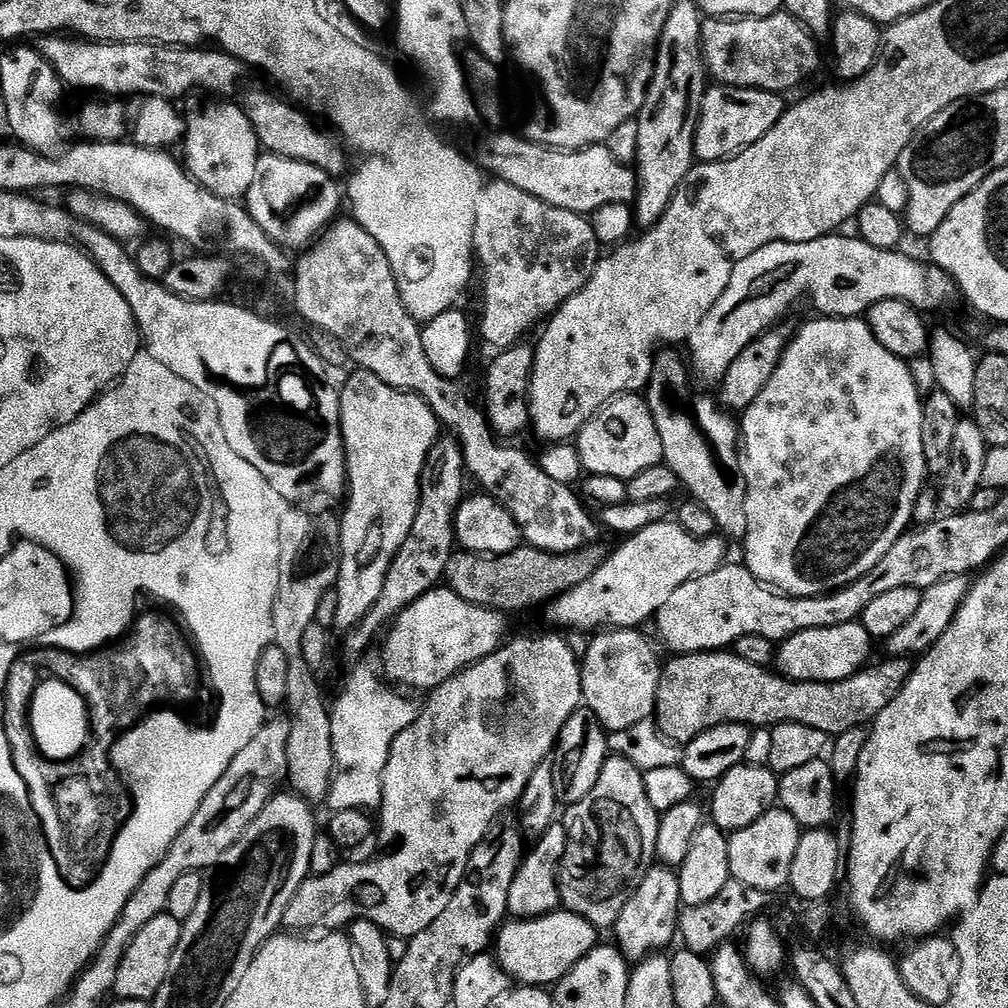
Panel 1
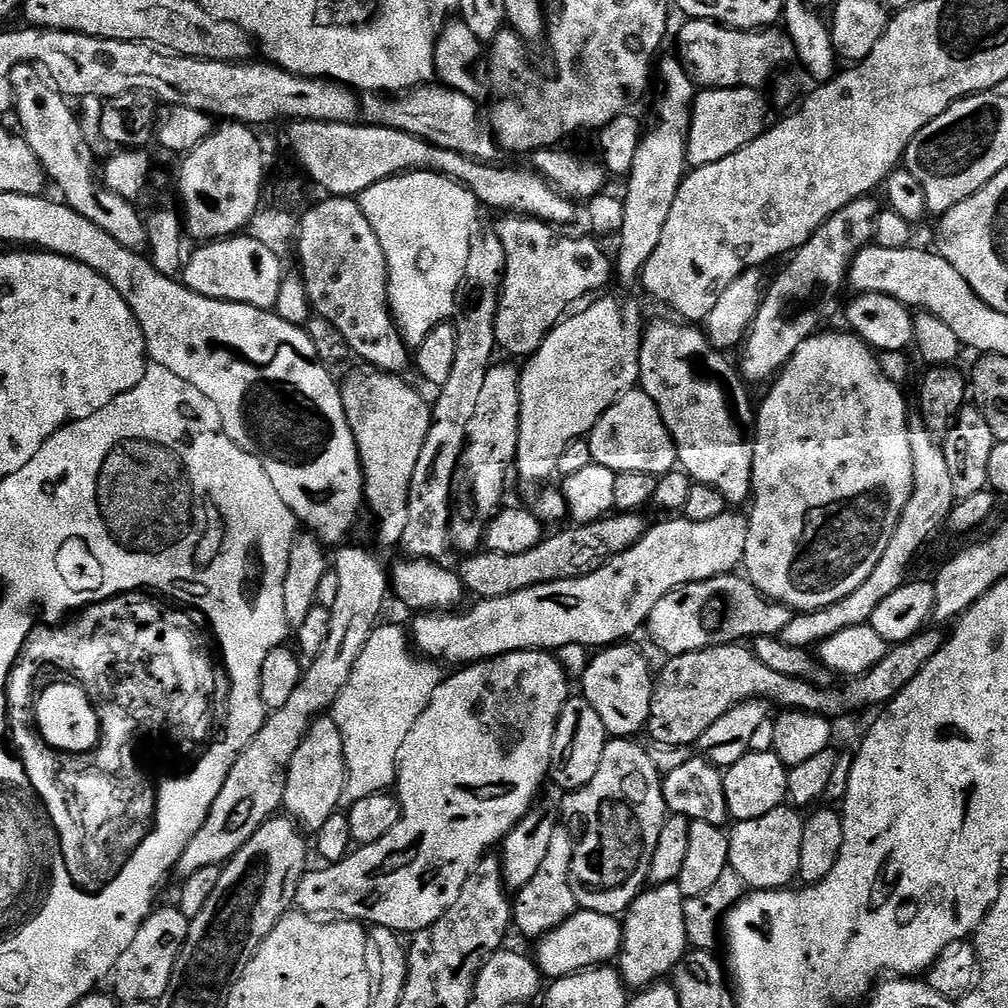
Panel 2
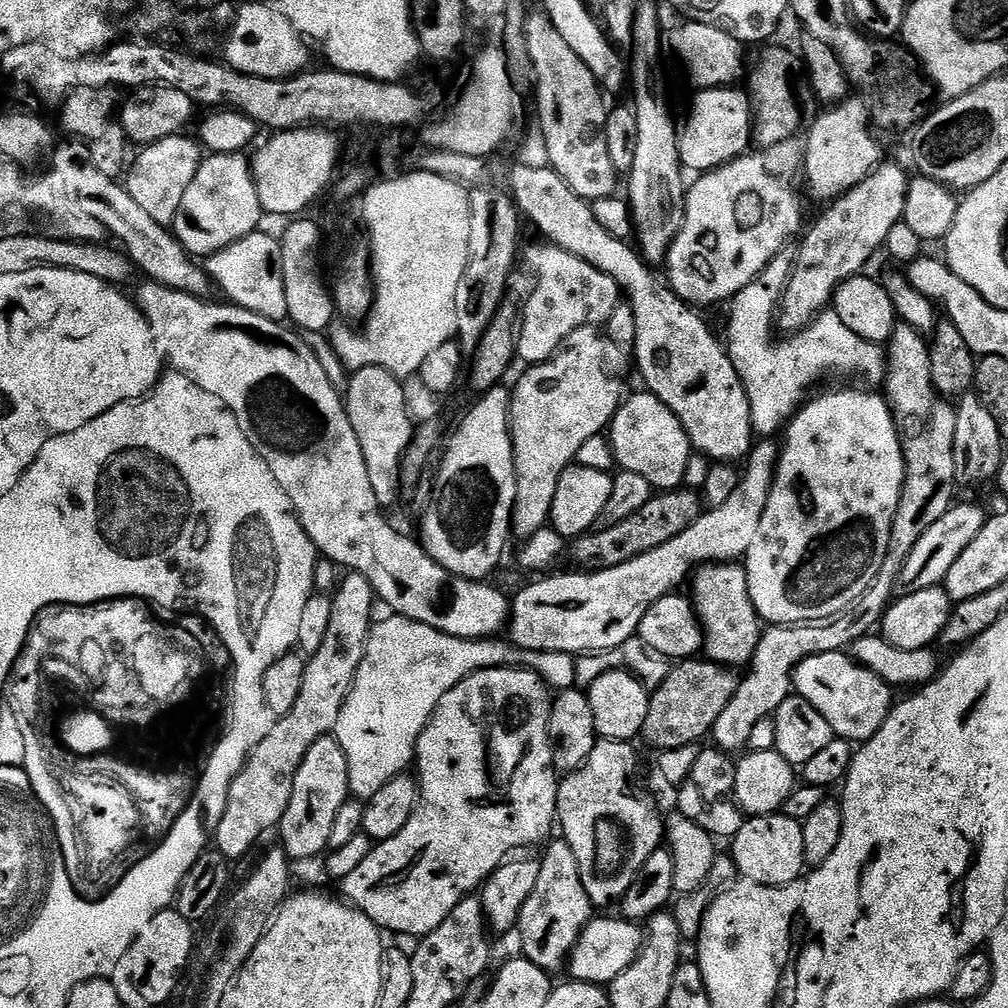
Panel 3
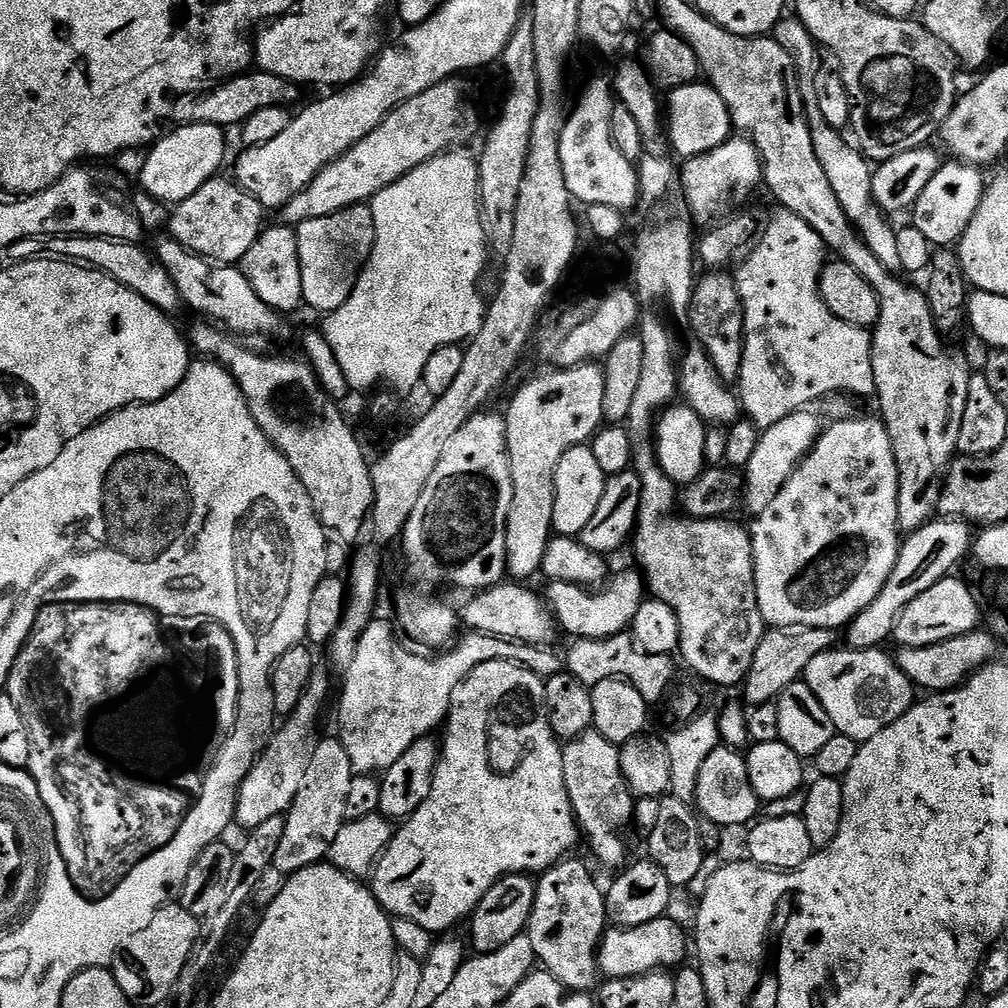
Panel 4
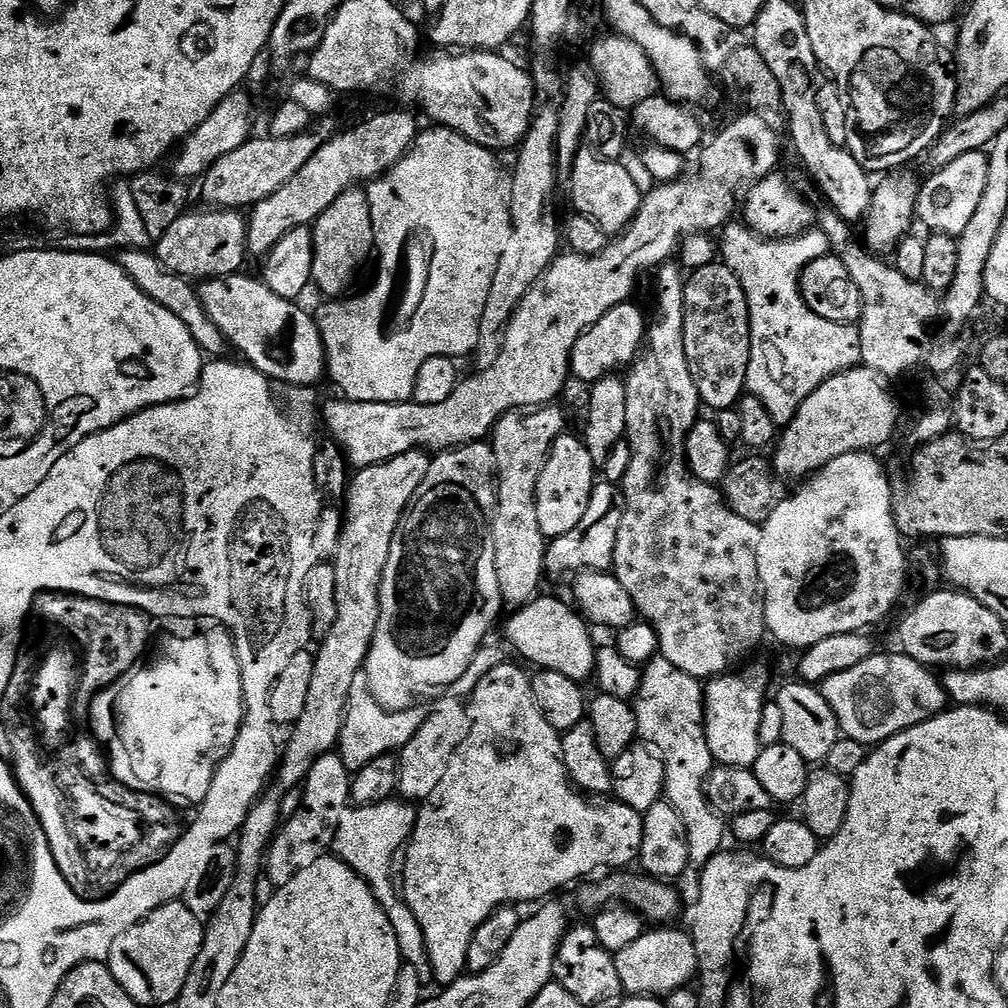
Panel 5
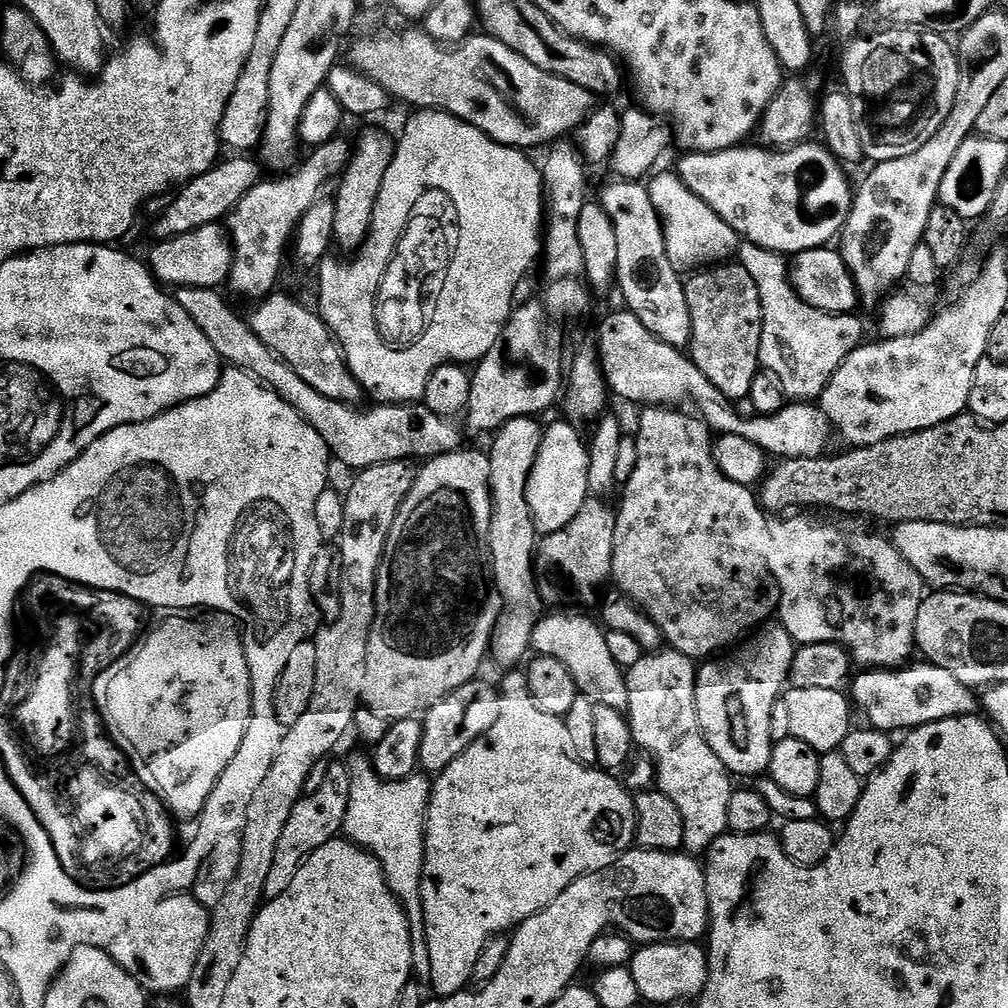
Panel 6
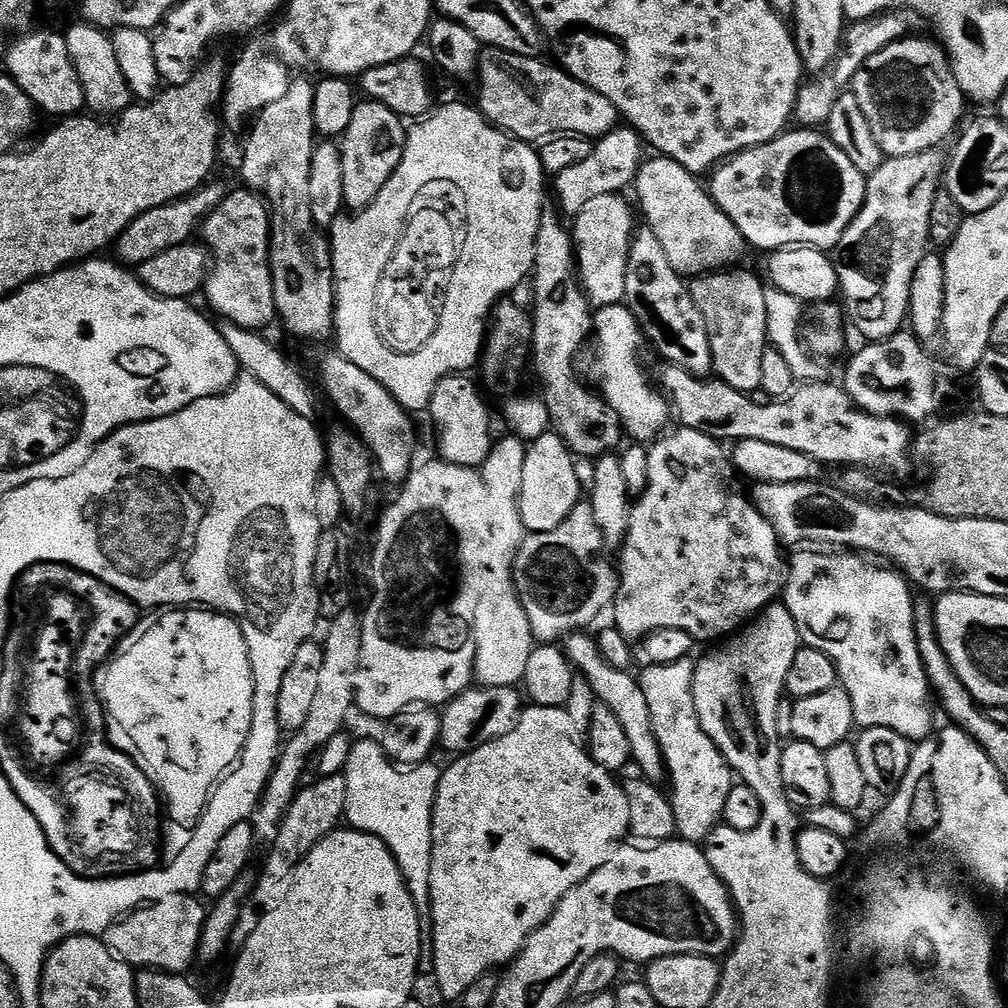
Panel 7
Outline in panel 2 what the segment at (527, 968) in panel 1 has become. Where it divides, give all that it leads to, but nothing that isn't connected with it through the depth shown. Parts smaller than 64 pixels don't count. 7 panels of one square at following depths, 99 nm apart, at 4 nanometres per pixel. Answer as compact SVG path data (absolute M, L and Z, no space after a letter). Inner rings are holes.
M578 910L558 927L549 932L547 936L539 937L540 944L534 951L536 967L548 978L559 978L561 976L573 976L576 972L586 972L590 968L598 968L615 961L620 954L620 943L624 937L622 924L615 916L598 914L597 912L585 912Z

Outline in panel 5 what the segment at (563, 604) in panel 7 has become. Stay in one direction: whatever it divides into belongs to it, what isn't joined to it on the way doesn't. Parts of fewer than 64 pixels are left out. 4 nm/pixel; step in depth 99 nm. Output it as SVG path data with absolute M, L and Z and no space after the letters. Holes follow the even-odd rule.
M607 478L601 479L592 487L590 506L586 514L570 534L555 537L547 545L544 566L549 573L569 572L575 574L585 570L608 570L612 568L614 546L618 542L618 526L622 526L624 514L624 489L619 483Z

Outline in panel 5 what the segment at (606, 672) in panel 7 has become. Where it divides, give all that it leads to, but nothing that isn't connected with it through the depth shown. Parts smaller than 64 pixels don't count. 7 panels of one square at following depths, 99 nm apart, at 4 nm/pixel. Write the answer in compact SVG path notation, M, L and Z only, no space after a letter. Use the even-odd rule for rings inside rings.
M537 595L523 606L517 607L520 609L509 618L508 625L504 628L508 635L507 643L513 649L516 647L530 663L537 664L537 669L558 670L566 674L566 678L581 682L592 680L596 672L598 644L592 641L593 629L589 621L571 603L568 605L564 600L544 595Z

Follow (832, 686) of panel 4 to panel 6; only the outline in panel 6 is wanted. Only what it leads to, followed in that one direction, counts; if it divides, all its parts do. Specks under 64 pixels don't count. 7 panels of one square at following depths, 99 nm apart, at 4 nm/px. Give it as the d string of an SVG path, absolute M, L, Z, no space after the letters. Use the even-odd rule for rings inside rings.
M919 663L900 669L864 670L853 679L850 686L853 705L864 714L865 721L875 730L889 734L896 733L896 730L906 732L930 722L972 716L979 711L977 693L960 682L950 670L944 670L936 664Z

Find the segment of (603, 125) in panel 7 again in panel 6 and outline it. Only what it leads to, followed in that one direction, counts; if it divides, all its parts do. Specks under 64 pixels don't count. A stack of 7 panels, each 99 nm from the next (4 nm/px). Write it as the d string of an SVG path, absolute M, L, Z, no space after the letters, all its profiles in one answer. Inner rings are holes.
M404 27L408 28L402 29L401 32L376 32L373 36L360 36L353 42L352 49L348 52L349 58L352 59L352 62L350 62L351 67L363 76L368 76L374 82L378 82L378 86L385 88L393 101L401 100L404 104L413 104L411 107L416 110L445 112L478 130L482 130L482 134L486 134L494 142L521 150L533 150L532 148L538 147L539 144L548 146L561 138L567 137L569 134L575 133L576 129L588 119L592 112L594 107L592 93L587 92L582 86L574 86L574 82L570 82L566 78L558 78L546 70L538 70L538 66L534 66L534 62L526 62L526 58L522 58L522 54L514 54L514 50L510 50L510 46L502 46L502 42L498 42L492 36L473 34L462 44L445 46L433 42L419 27Z

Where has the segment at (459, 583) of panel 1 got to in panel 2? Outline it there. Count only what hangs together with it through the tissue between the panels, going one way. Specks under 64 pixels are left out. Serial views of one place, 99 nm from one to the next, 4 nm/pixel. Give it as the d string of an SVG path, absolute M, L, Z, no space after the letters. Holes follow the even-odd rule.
M616 512L589 524L576 524L571 527L553 531L556 532L553 536L552 533L545 535L539 544L522 554L507 556L480 550L475 554L465 555L461 559L464 561L461 562L460 568L458 567L460 581L471 595L473 592L473 597L493 600L506 594L514 594L518 590L526 590L530 586L573 580L598 570L618 554L630 550L630 546L634 546L648 533L650 520L640 512Z

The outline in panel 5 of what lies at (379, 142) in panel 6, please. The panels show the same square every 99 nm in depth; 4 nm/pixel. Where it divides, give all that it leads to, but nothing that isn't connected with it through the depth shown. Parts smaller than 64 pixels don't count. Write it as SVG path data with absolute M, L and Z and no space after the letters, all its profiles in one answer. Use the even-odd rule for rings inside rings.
M357 186L346 190L325 212L317 218L312 233L314 238L314 266L312 284L320 287L328 298L340 298L356 280L368 259L373 259L376 247L376 231L372 221L372 207L367 191Z

